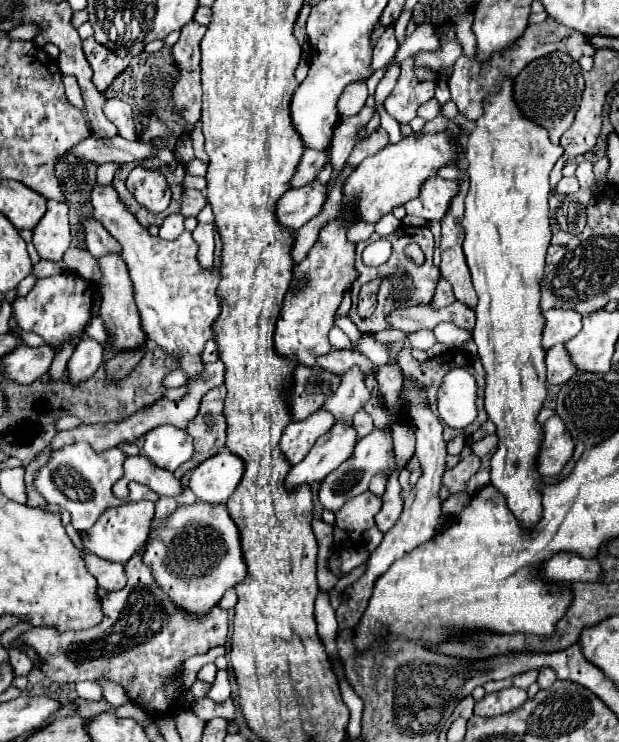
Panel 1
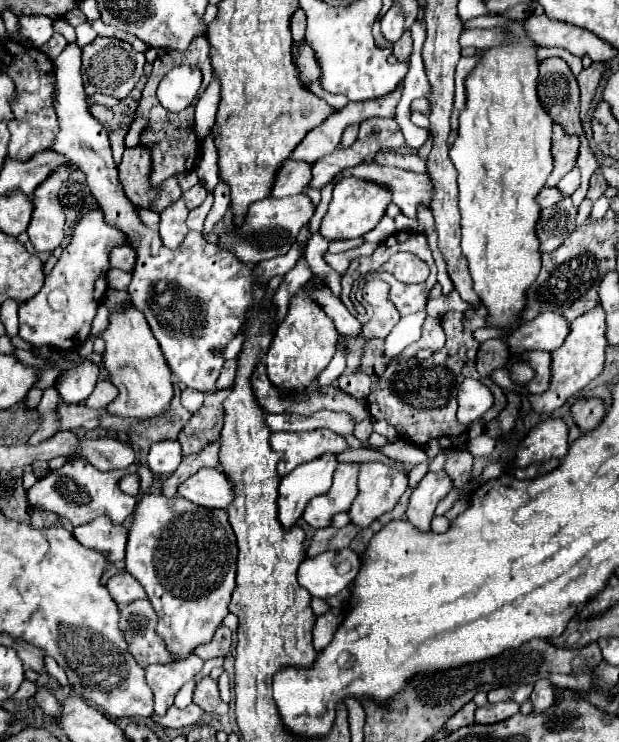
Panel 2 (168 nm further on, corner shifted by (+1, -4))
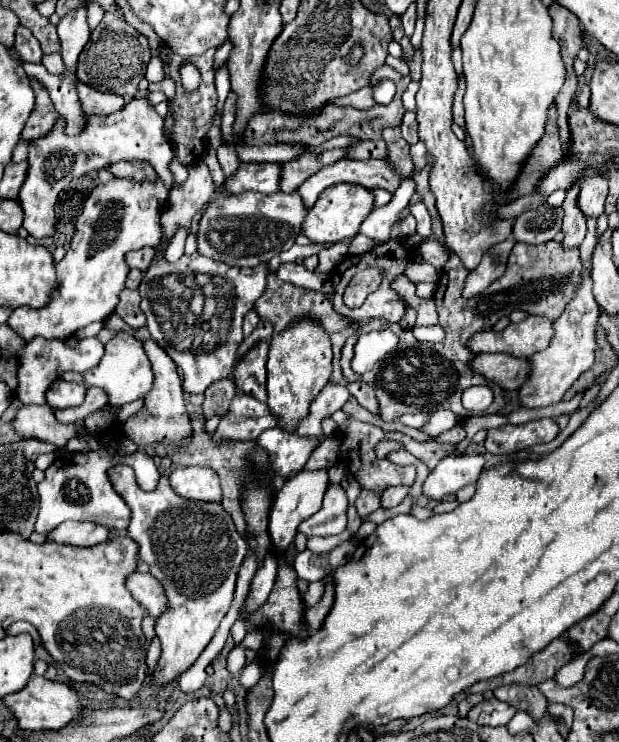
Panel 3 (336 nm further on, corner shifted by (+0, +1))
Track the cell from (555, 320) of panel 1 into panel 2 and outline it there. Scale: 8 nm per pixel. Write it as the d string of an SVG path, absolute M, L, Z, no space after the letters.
M542 313L536 319L522 323L512 335L508 335L506 343L512 355L530 349L554 351L562 345L566 333L570 333L570 323L564 317L558 317L558 313Z

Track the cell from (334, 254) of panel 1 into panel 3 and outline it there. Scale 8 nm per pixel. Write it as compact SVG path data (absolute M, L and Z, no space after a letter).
M295 320L291 328L279 332L279 336L271 338L269 360L267 360L267 406L275 416L279 416L279 424L287 432L295 432L299 420L303 420L309 412L309 404L319 394L319 390L331 378L331 340L321 324L315 320Z

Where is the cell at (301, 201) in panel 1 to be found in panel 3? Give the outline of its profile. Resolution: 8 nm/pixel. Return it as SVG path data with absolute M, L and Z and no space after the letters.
M243 192L235 196L219 196L207 206L199 222L199 252L231 266L257 266L259 262L271 260L295 244L305 216L307 208L303 208L303 200L299 200L297 192L275 192L271 196Z

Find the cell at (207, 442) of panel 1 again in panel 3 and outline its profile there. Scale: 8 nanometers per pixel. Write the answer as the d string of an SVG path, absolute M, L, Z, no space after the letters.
M231 378L211 384L211 388L207 388L207 392L205 392L205 402L203 402L205 420L209 420L213 416L225 416L235 394L237 394L237 388Z

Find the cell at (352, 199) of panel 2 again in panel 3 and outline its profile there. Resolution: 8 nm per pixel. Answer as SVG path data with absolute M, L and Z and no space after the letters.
M333 184L327 188L315 206L309 210L305 222L303 222L303 234L311 242L341 242L341 240L351 240L363 220L369 216L369 212L375 208L375 198L373 192L367 192L367 188L357 186L357 184Z

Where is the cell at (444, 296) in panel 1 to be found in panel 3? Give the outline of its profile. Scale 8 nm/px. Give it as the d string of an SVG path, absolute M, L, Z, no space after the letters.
M411 262L405 270L405 274L409 276L409 280L413 282L437 282L439 276L439 268L435 268L429 262Z

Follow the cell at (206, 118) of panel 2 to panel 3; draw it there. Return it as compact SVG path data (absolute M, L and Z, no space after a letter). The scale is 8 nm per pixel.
M227 40L227 42L223 42L223 44L217 48L217 52L215 52L215 62L213 62L213 70L215 70L215 72L227 62L229 54L231 54L231 42Z

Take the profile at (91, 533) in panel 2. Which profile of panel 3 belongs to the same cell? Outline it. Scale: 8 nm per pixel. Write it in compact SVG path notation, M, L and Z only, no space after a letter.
M63 522L49 534L49 540L71 546L97 546L109 538L109 528L91 522Z

